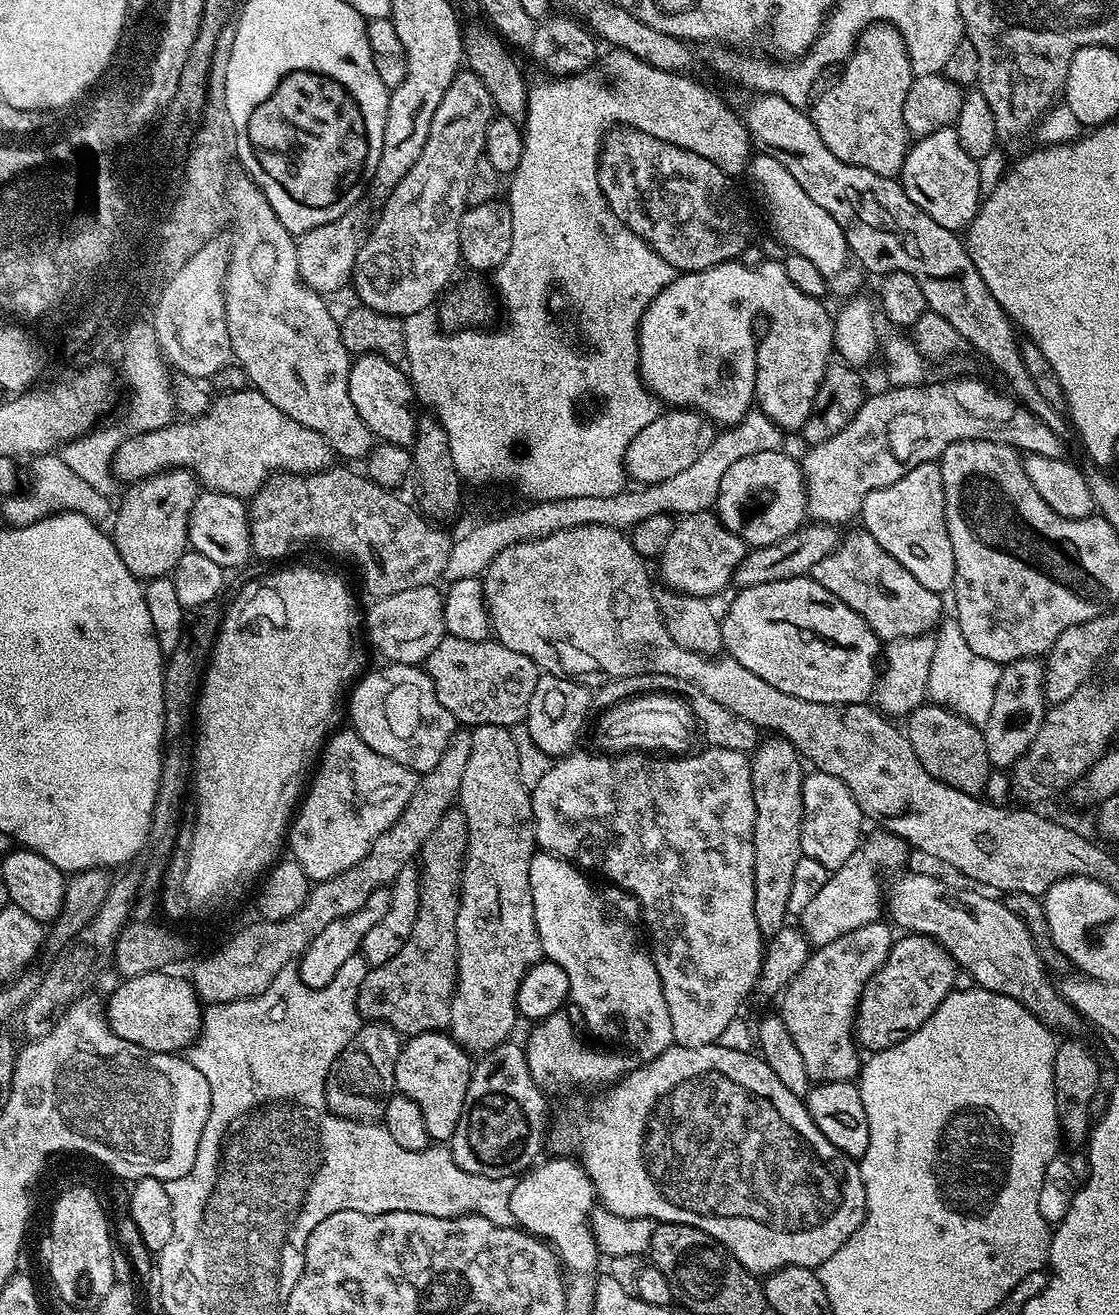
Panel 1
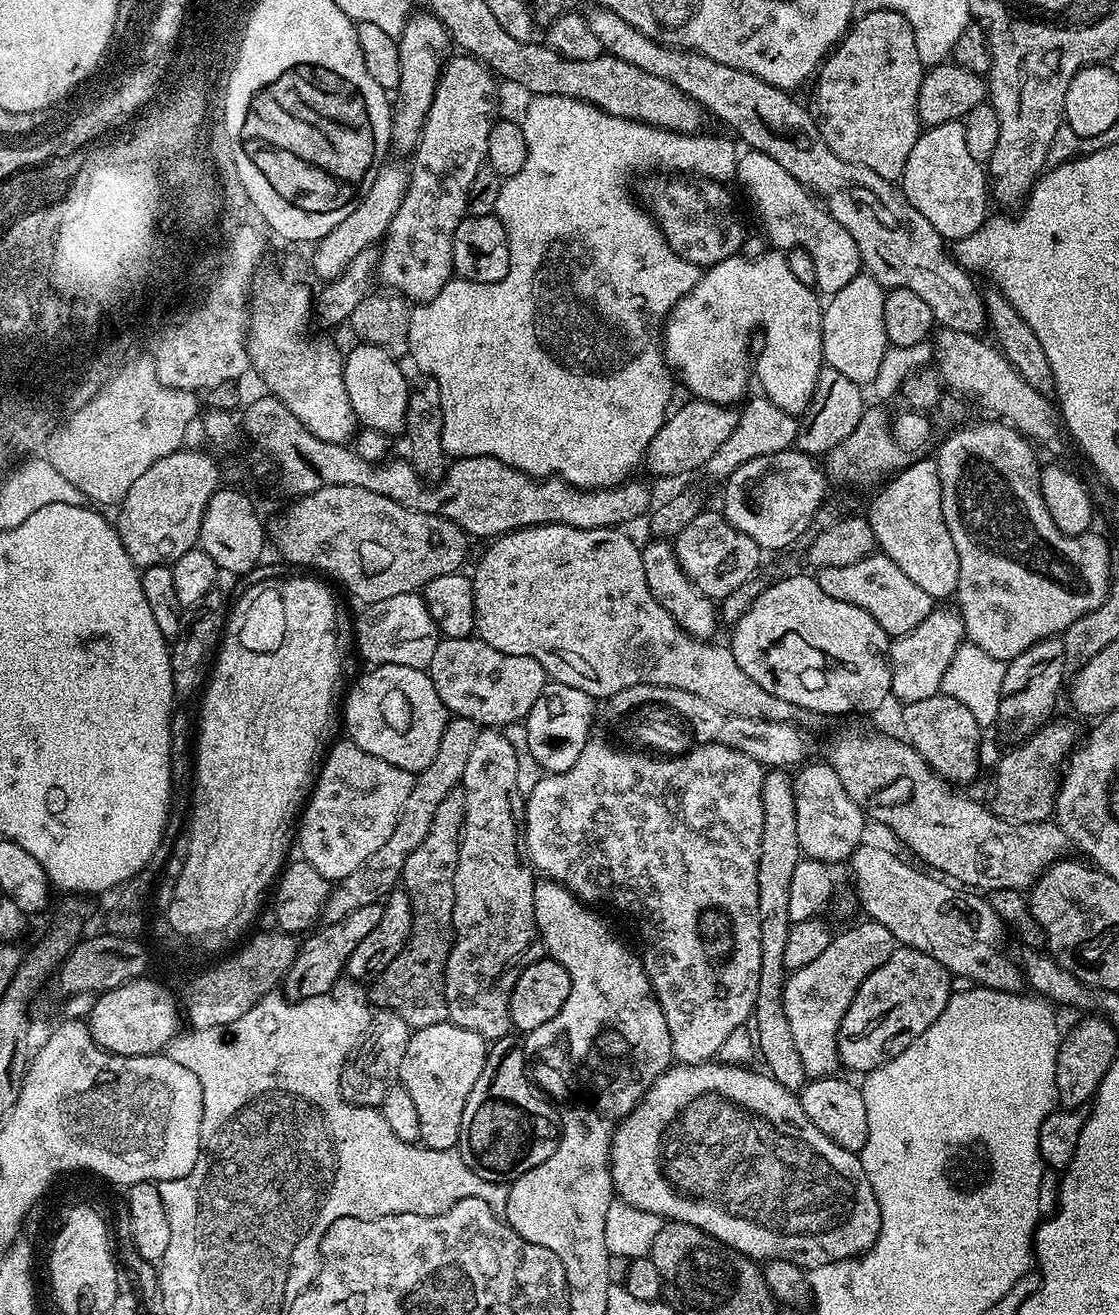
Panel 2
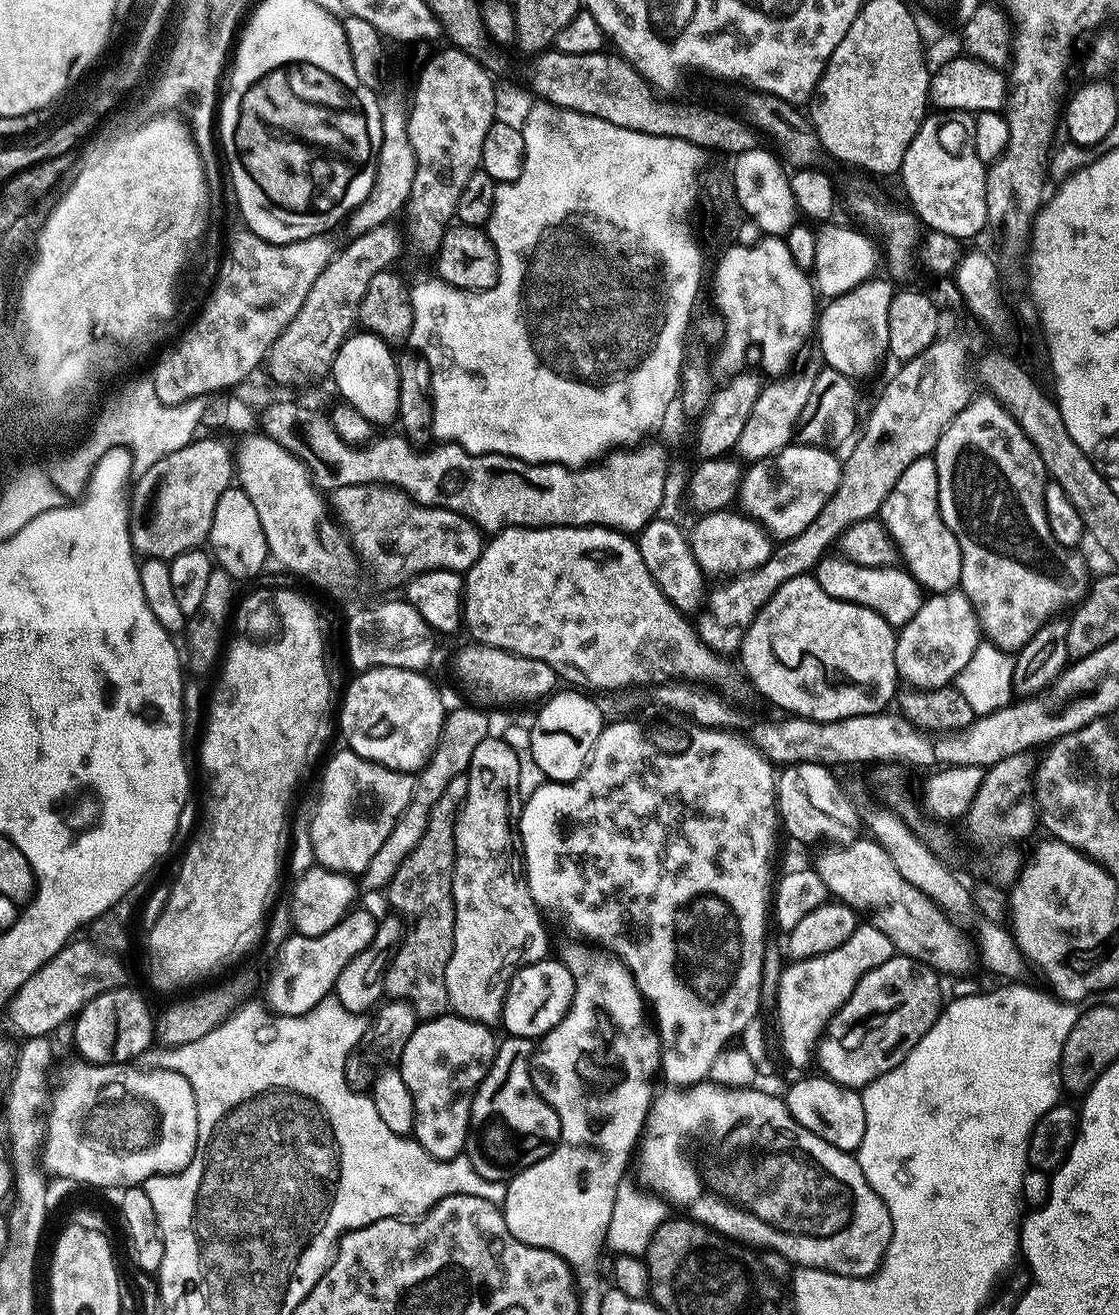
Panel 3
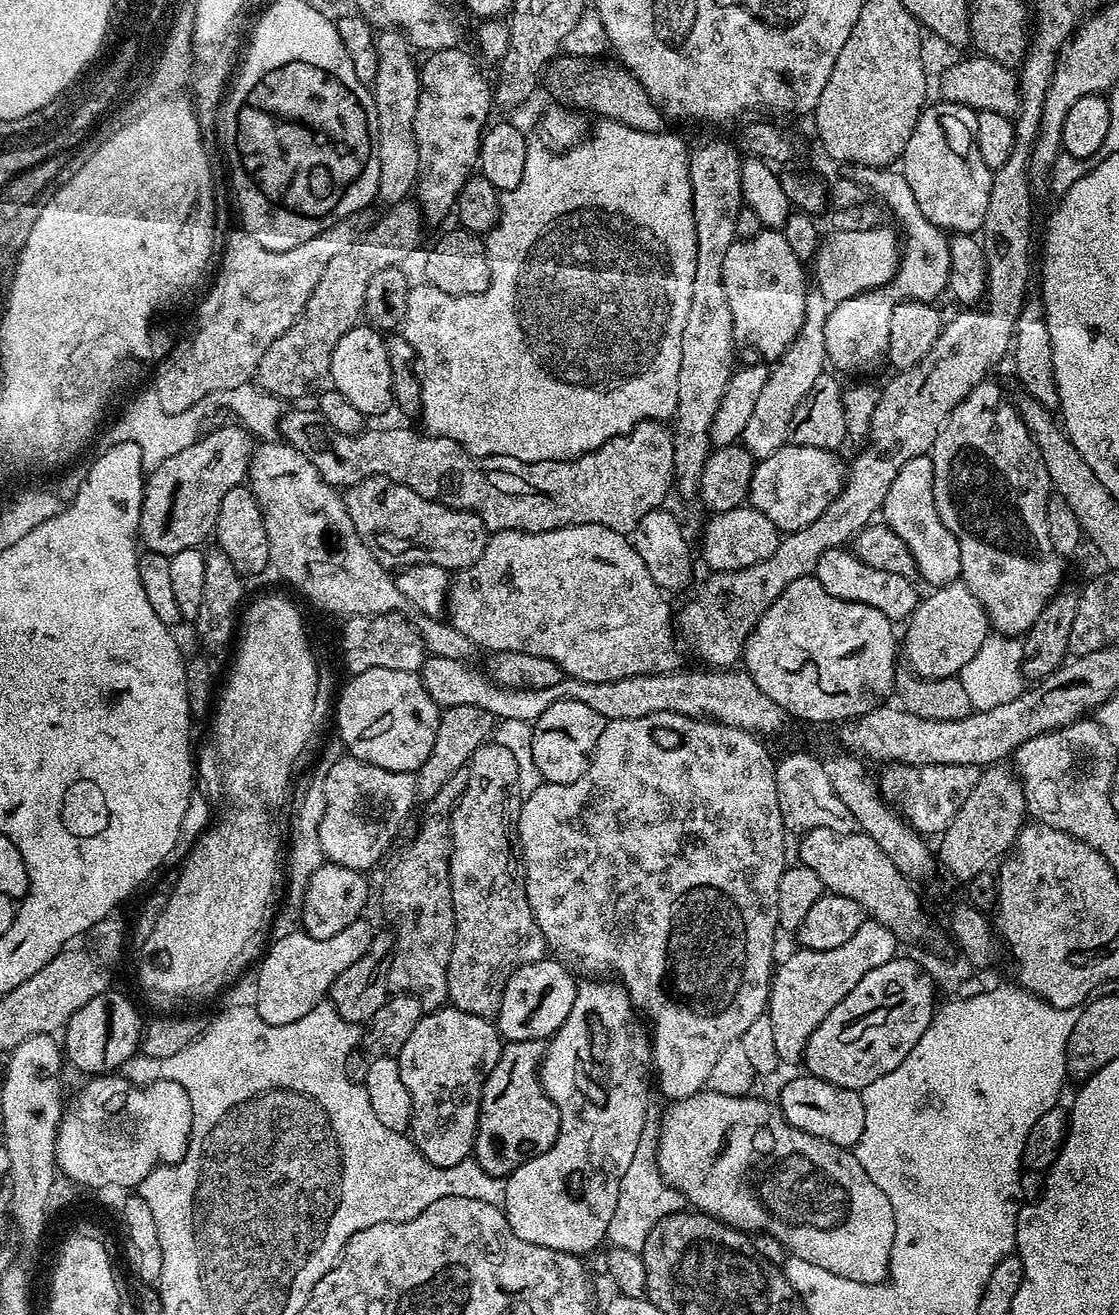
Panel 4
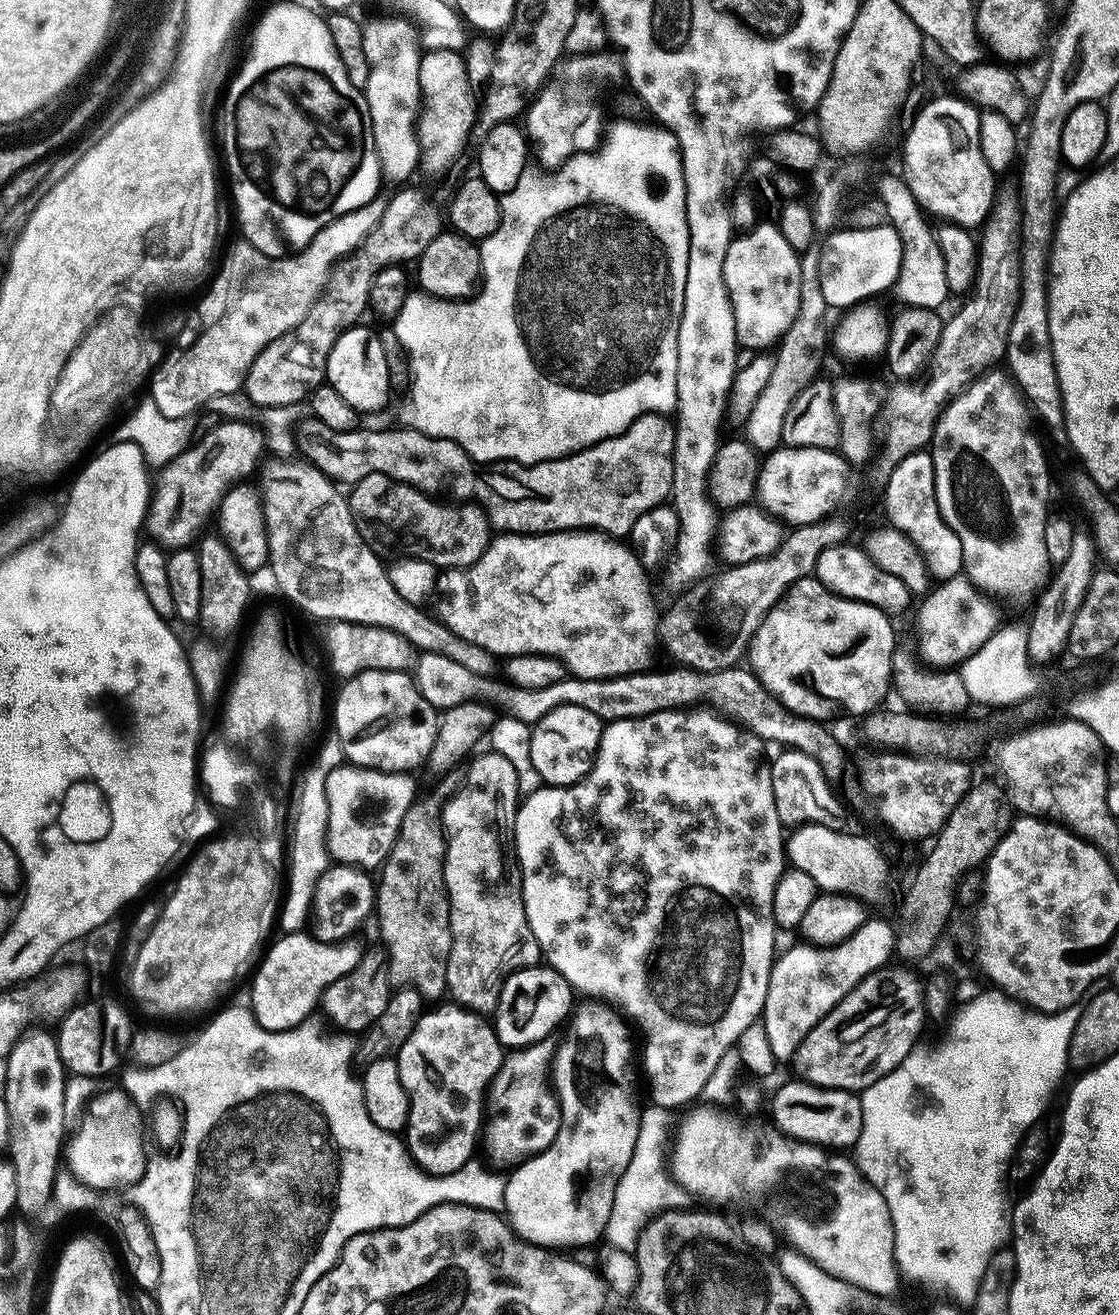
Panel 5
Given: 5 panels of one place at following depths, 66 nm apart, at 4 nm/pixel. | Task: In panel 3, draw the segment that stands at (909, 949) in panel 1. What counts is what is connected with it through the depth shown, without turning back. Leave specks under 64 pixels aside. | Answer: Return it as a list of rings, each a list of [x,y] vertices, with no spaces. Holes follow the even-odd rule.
[[[893,954],[882,966],[870,970],[854,986],[854,994],[832,1016],[824,1029],[818,1045],[818,1068],[823,1075],[847,1088],[863,1089],[864,1085],[876,1080],[882,1074],[894,1070],[906,1058],[906,1054],[923,1038],[926,1030],[940,1017],[940,980],[936,969],[921,960]]]

